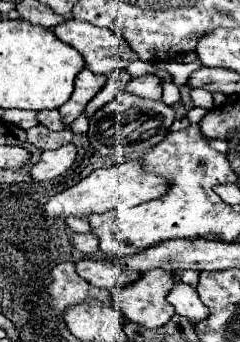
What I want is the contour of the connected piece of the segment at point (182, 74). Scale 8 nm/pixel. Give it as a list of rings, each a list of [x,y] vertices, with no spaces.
[[[197,58],[195,62],[189,62],[189,64],[179,64],[179,62],[159,62],[157,68],[169,70],[169,72],[173,74],[175,84],[185,84],[185,82],[187,82],[187,76],[189,76],[191,72],[195,72],[195,70],[201,68],[201,62],[199,62],[199,58]]]

